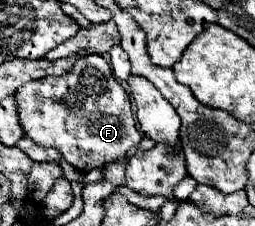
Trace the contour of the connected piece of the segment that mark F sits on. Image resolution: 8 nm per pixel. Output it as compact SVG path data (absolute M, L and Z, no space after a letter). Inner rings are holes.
M99 54L79 58L75 66L63 76L45 76L41 80L23 84L17 90L17 108L25 136L33 138L39 146L57 148L71 166L83 172L89 172L91 168L103 168L119 158L125 158L127 150L137 146L143 138L131 112L129 94L117 82L109 62Z

